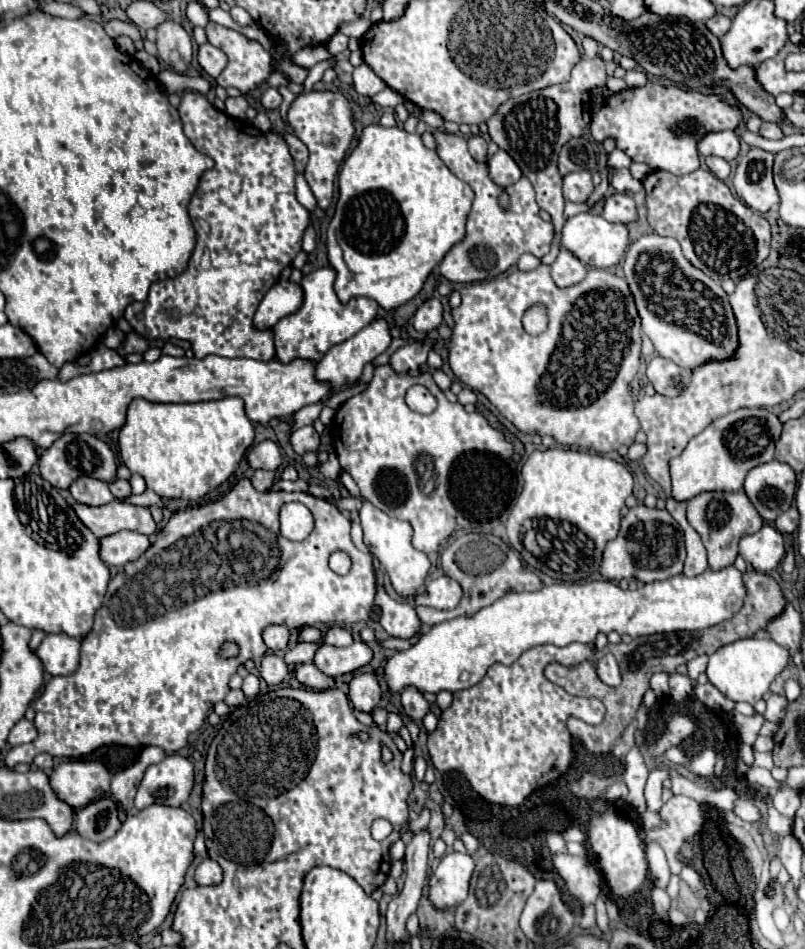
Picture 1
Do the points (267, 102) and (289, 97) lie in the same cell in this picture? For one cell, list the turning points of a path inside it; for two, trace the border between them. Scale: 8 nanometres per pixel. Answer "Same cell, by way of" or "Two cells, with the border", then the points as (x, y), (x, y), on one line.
Two cells, with the border (277, 88), (281, 96), (283, 97), (282, 103), (279, 108)

